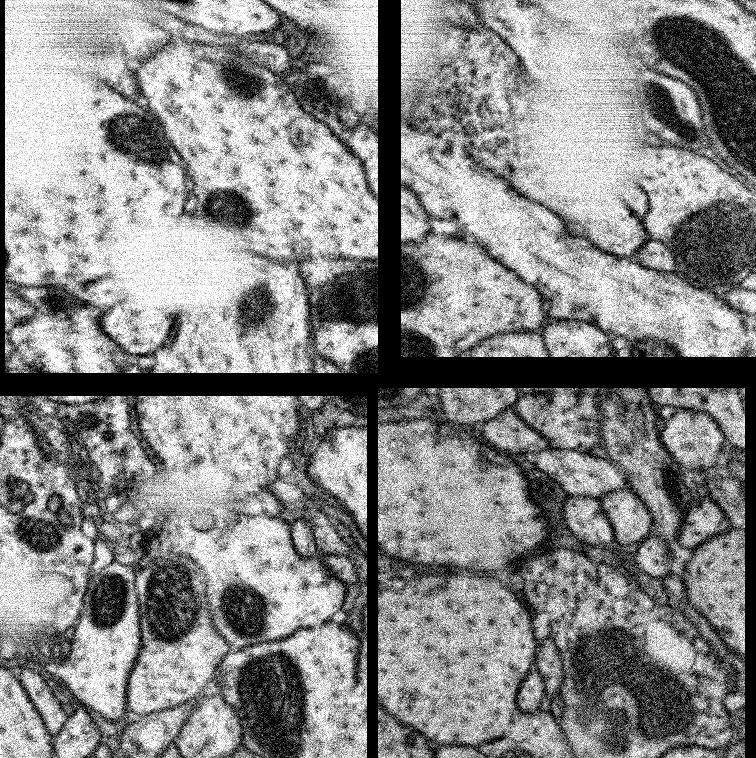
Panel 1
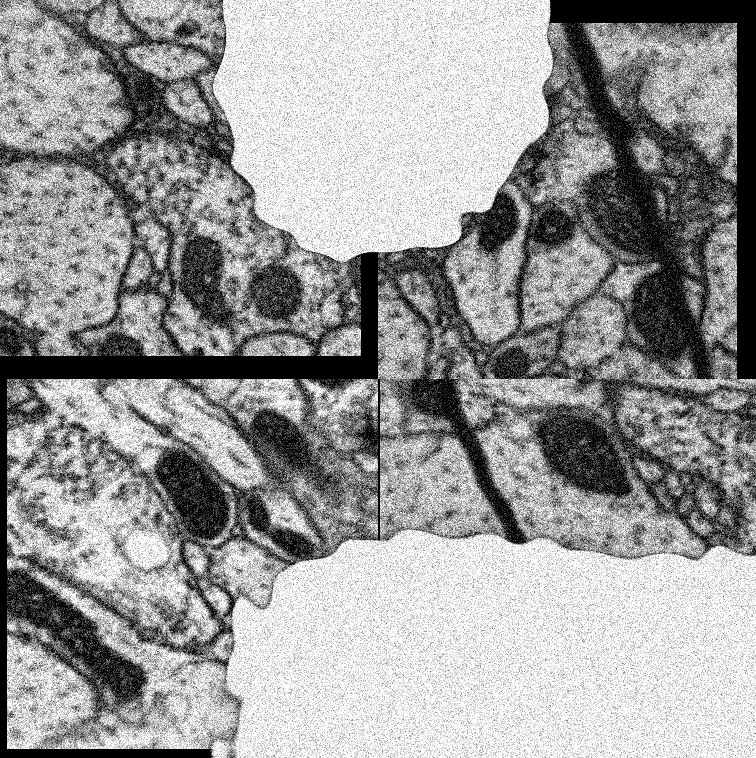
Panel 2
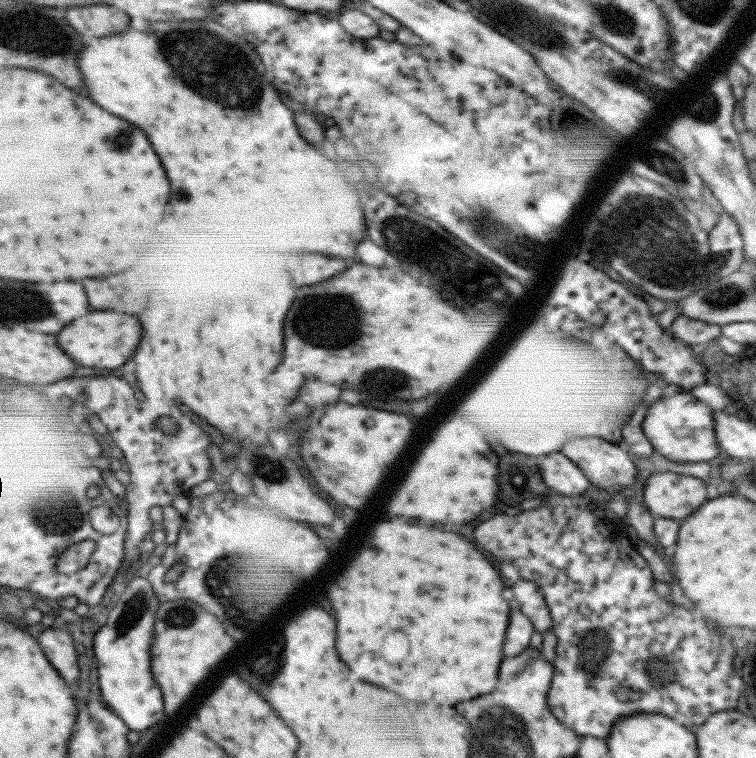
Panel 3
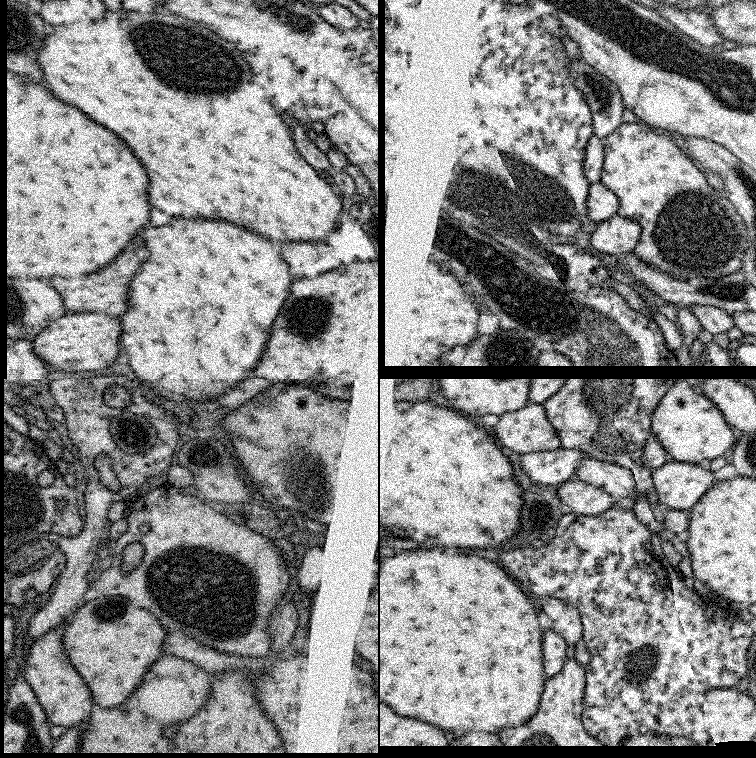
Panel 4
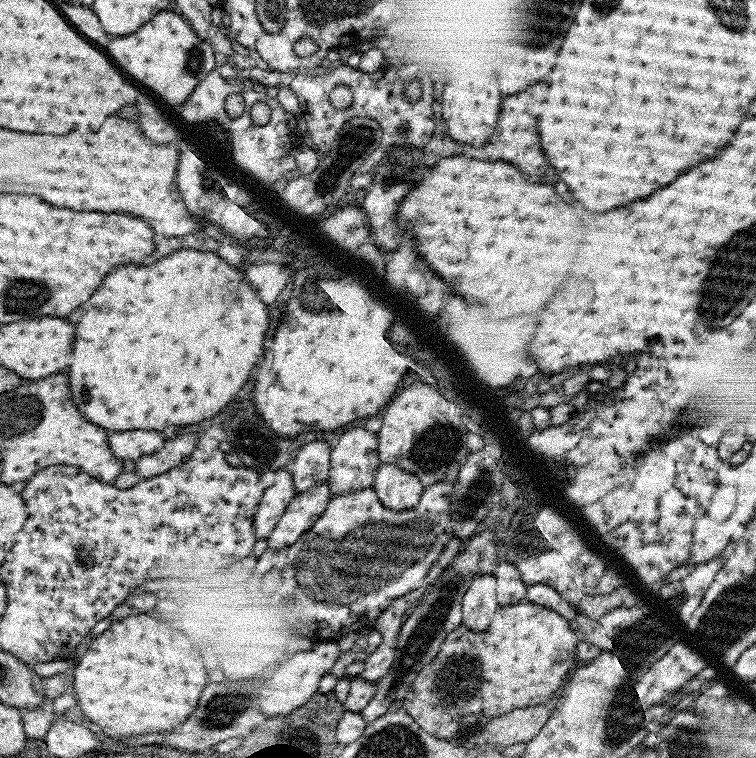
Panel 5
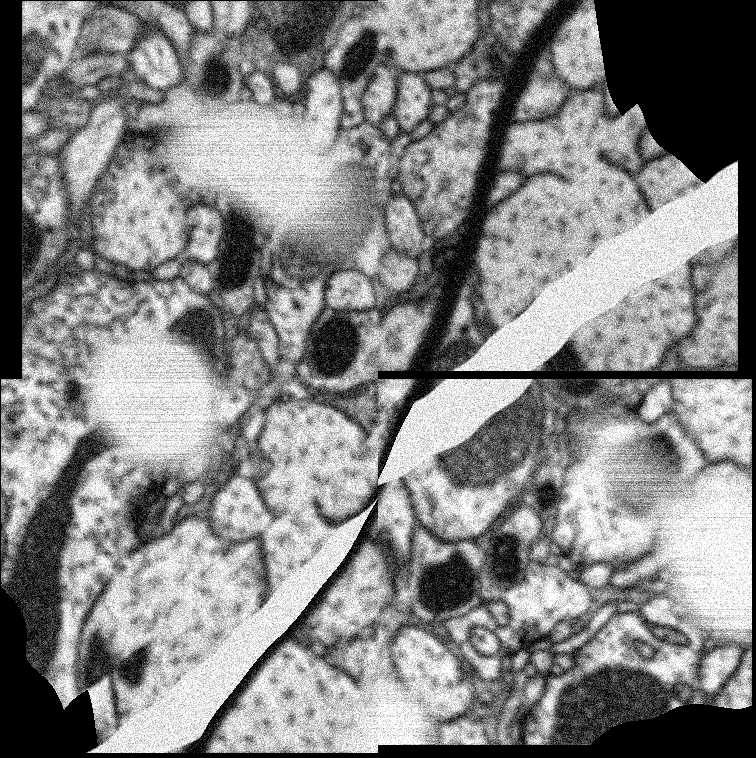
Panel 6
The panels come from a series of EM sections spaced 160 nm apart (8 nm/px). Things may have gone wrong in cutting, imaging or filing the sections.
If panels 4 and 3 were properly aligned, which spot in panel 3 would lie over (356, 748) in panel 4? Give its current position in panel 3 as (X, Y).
(319, 710)

